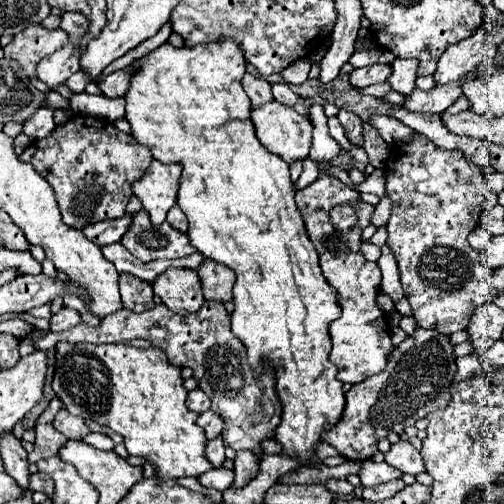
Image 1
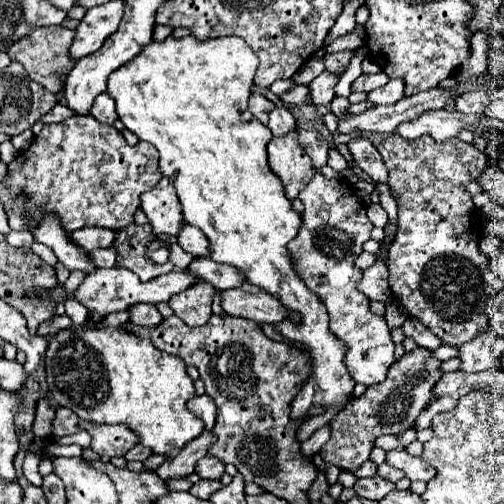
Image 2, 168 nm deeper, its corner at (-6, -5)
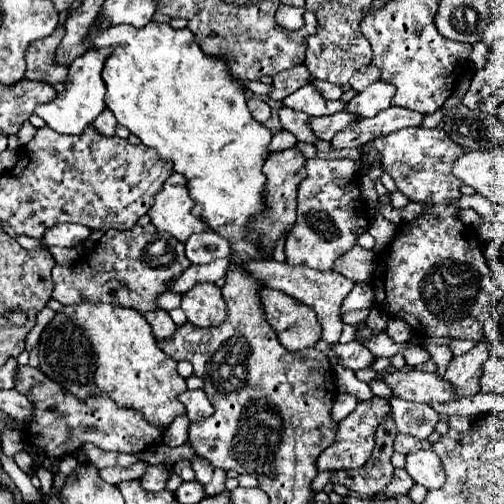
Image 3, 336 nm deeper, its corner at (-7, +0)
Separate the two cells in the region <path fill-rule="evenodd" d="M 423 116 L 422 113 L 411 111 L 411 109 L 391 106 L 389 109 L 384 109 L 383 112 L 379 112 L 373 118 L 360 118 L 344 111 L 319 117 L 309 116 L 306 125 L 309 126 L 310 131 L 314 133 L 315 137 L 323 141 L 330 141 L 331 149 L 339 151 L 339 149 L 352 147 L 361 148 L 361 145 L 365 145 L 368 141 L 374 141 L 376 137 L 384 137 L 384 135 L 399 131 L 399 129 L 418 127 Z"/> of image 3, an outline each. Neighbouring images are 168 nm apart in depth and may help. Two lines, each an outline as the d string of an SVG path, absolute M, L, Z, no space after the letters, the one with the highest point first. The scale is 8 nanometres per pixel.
M391 106L373 118L360 118L347 125L347 128L335 133L330 141L331 149L339 151L339 149L352 147L361 148L361 145L374 141L376 137L384 137L407 127L418 127L423 116L422 113L411 111L411 109Z
M339 111L332 115L322 115L319 117L309 116L306 125L309 126L310 131L313 132L318 139L331 141L335 133L338 133L341 129L347 128L347 125L358 121L358 119L360 119L360 117L356 117L356 115Z

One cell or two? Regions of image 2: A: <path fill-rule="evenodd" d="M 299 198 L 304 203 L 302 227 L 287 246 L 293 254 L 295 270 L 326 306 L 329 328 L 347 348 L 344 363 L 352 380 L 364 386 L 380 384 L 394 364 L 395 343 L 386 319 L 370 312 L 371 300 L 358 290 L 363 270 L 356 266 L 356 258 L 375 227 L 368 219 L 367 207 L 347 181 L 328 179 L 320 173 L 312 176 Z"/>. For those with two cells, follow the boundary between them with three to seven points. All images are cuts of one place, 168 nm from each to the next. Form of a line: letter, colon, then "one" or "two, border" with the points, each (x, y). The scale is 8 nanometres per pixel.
A: one

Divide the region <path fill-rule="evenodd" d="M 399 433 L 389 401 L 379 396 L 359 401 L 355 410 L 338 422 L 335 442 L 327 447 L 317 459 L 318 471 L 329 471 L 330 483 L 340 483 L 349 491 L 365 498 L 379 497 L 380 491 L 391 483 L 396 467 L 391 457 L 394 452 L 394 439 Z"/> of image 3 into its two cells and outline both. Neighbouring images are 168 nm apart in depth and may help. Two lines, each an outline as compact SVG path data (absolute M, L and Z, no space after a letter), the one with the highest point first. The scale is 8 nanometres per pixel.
M373 396L372 399L360 400L355 406L355 410L338 422L335 442L327 447L317 459L317 470L333 472L355 470L363 467L373 453L377 428L379 428L380 422L383 421L383 417L389 412L392 412L391 406L385 398Z
M389 412L377 428L375 447L365 465L360 469L331 472L330 483L340 483L349 491L365 498L379 497L380 491L391 483L396 468L393 467L391 457L394 452L394 439L398 433L394 414Z

